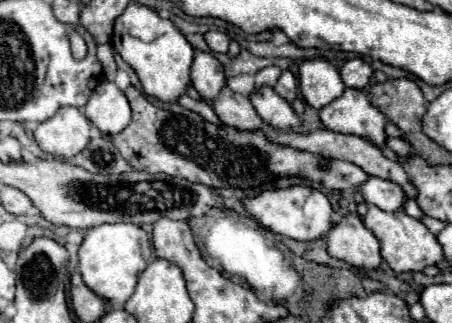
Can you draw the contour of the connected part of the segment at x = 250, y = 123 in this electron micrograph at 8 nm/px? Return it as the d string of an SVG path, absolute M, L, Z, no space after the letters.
M224 88L220 92L220 96L214 100L212 108L226 126L232 126L236 130L258 132L258 130L268 128L268 124L256 114L250 100L244 94L232 92L230 88Z

